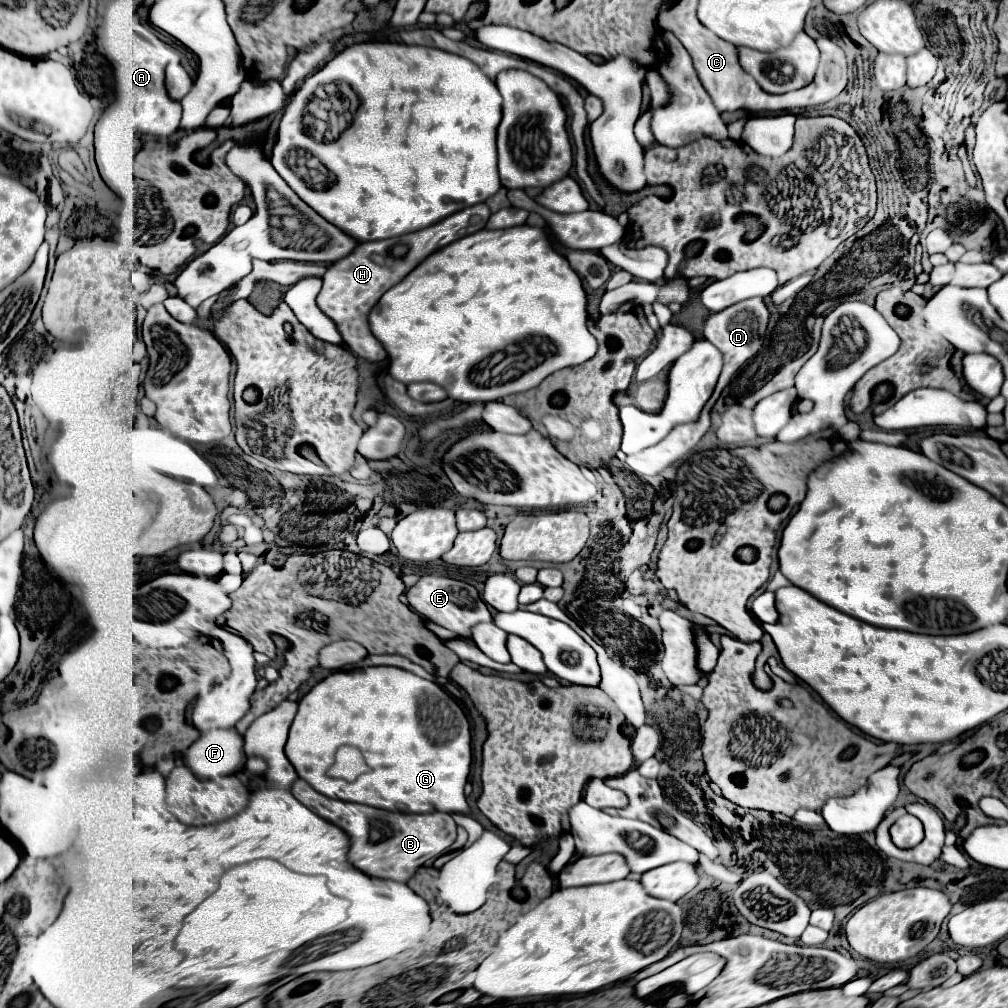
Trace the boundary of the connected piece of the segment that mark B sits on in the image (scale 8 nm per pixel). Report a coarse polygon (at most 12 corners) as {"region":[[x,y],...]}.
{"region":[[292,794],[350,836],[348,862],[408,882],[456,840],[450,814]]}

